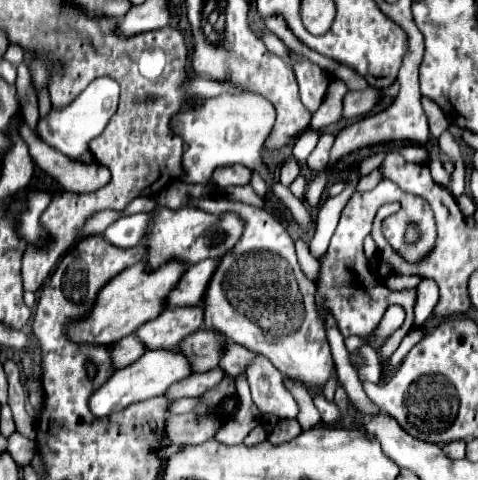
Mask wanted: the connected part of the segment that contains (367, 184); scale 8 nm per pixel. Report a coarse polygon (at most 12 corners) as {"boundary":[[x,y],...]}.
{"boundary":[[380,168],[362,177],[356,192],[374,189],[382,179]]}

